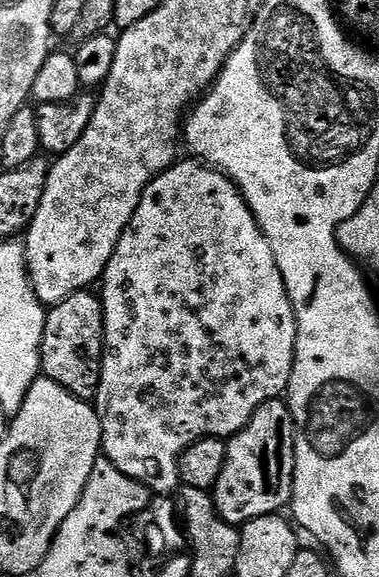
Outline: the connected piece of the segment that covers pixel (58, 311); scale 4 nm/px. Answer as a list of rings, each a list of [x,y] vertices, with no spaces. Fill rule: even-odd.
[[[92,290],[77,291],[61,303],[54,303],[45,316],[41,342],[44,378],[55,381],[75,397],[96,400],[101,380],[101,358],[105,355],[105,311]],[[93,294],[93,295],[92,295]]]

